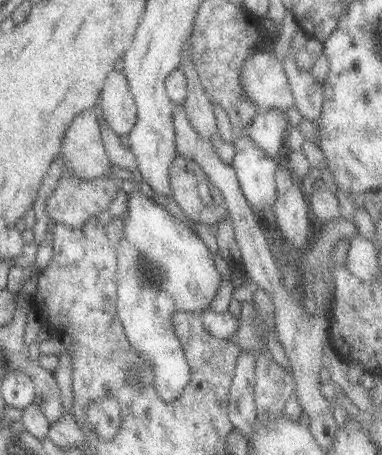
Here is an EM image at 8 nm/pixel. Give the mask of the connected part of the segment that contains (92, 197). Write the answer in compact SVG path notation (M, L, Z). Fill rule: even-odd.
M70 173L61 175L51 192L51 197L46 200L44 209L51 225L60 224L67 228L81 228L87 219L108 209L118 189L114 181L107 176L89 181L81 180Z

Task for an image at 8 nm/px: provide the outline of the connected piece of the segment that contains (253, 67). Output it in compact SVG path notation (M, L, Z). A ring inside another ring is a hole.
M271 48L255 53L241 66L240 88L244 98L258 110L279 109L285 112L292 106L292 94L282 65Z

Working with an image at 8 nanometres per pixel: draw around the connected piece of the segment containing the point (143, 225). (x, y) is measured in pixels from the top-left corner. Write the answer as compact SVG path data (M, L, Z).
M135 192L128 196L127 209L121 219L121 234L116 248L114 307L129 344L139 354L147 356L153 366L153 386L159 398L169 402L179 396L189 380L189 367L180 342L172 331L170 316L177 311L199 313L209 308L209 302L219 288L220 277L214 266L214 257L203 241L187 224L169 215L162 204L156 205L147 196Z

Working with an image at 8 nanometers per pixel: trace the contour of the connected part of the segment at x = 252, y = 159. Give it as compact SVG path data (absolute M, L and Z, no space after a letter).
M246 136L235 142L234 155L230 167L234 170L240 191L254 213L265 216L263 209L275 202L274 172L276 161L253 146Z

